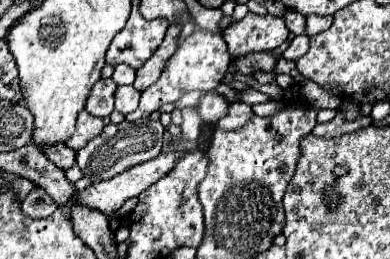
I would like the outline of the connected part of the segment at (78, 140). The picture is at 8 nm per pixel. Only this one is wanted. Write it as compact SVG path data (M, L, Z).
M86 110L80 112L78 116L78 124L76 124L76 132L74 136L66 142L66 146L70 146L72 150L80 150L84 148L92 138L96 138L100 132L102 132L104 124L102 124L102 118L96 118L92 114L88 114Z

